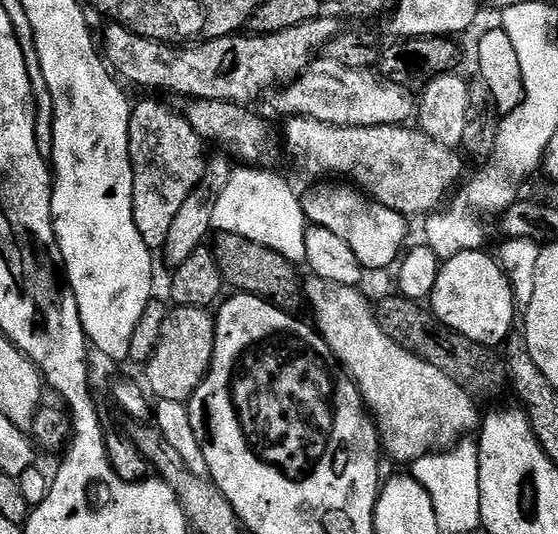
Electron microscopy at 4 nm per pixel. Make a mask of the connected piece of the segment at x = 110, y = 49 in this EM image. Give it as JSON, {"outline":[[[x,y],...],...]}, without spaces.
{"outline":[[[321,16],[302,22],[302,26],[265,36],[233,34],[195,46],[173,46],[142,38],[115,22],[107,26],[104,40],[102,36],[102,52],[107,63],[125,81],[128,79],[130,83],[141,84],[144,88],[177,92],[180,98],[231,100],[233,104],[245,106],[251,105],[251,100],[258,99],[263,92],[271,93],[288,87],[306,71],[326,43],[341,31],[336,19]]]}

